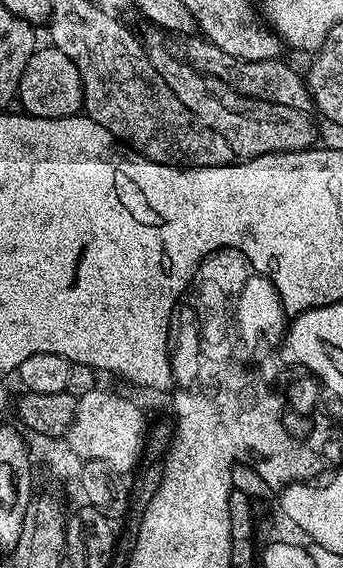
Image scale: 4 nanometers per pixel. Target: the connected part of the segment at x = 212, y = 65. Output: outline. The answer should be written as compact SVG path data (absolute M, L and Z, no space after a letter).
M187 36L177 47L178 53L184 62L188 62L194 70L213 76L221 80L229 88L233 88L244 99L257 102L272 102L278 106L292 106L301 111L306 111L309 106L309 91L304 79L291 66L286 66L286 61L274 58L273 60L249 60L243 62L239 58L229 56L229 52L221 52L217 44L208 42L202 36Z

